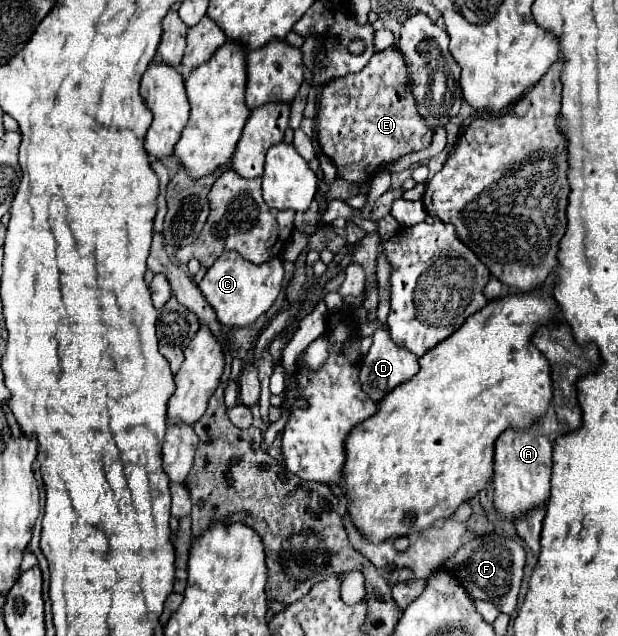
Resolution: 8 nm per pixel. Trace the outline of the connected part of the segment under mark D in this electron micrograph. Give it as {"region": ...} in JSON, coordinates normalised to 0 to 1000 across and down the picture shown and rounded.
{"region":[[[613,517],[604,527],[604,542],[587,561],[584,605],[587,615],[613,634],[646,602],[665,596],[678,583],[678,564],[659,549],[639,542],[626,517]]]}

